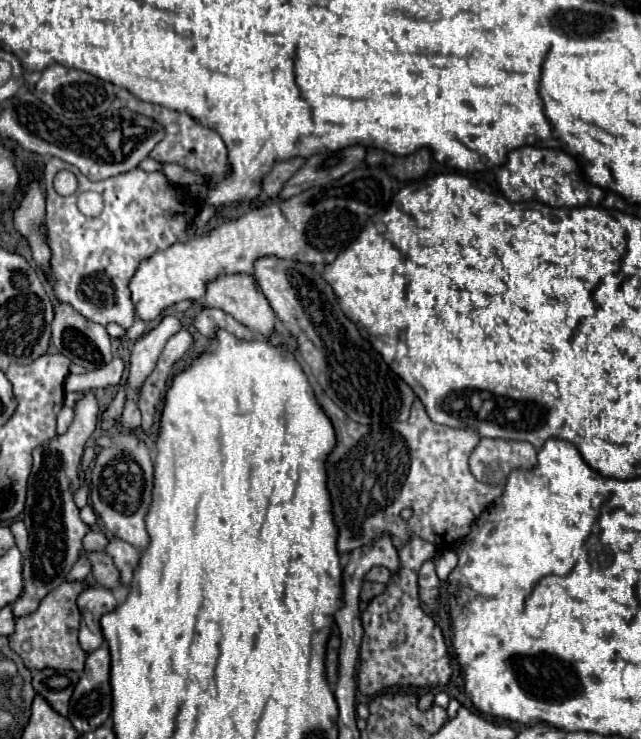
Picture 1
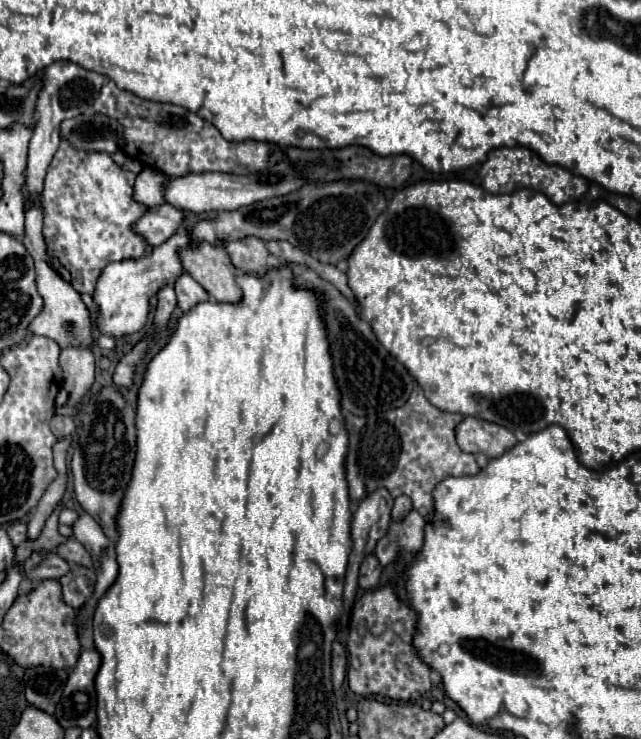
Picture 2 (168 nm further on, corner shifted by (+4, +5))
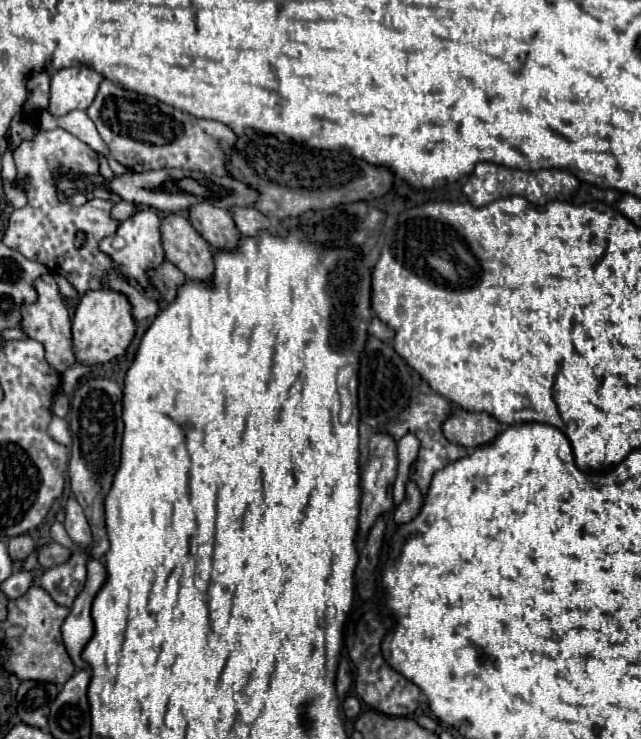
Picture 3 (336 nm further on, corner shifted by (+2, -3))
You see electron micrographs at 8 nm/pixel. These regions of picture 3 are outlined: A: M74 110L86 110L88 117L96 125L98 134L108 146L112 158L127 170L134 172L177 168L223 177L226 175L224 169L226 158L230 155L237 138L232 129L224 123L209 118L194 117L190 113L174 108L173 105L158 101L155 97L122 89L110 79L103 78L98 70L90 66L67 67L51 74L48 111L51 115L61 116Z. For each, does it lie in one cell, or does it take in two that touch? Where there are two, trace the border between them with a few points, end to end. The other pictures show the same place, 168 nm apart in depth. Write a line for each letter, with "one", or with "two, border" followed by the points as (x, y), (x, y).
A: two, border (102, 77), (97, 86), (95, 97), (90, 102), (87, 110)

